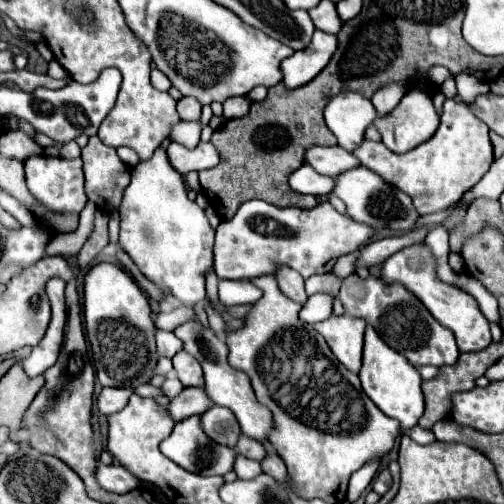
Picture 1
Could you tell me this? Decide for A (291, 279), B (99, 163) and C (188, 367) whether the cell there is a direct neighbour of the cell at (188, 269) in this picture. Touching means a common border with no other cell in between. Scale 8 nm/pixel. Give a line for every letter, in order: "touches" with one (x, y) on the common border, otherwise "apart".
A: apart
B: touches (125, 188)
C: apart

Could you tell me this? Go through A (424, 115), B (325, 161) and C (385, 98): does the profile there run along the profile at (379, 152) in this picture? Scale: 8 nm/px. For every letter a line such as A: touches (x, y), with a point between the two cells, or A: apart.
A: touches (416, 146)
B: touches (356, 157)
C: apart

